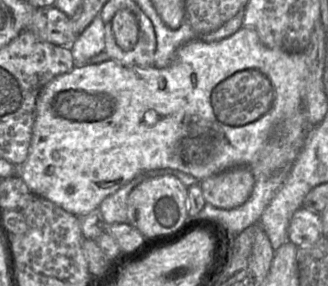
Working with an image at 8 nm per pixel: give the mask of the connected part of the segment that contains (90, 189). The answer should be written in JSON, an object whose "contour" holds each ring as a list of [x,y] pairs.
{"contour":[[[244,26],[220,41],[193,40],[184,44],[176,51],[172,62],[165,68],[124,66],[112,59],[99,64],[75,66],[71,71],[56,76],[39,93],[28,156],[21,166],[17,166],[16,176],[22,178],[35,196],[47,199],[75,216],[84,216],[99,208],[106,197],[115,193],[141,172],[172,168],[201,181],[234,167],[248,167],[258,160],[275,126],[299,111],[308,77],[309,67],[304,52],[290,53],[269,48],[260,41],[254,29]]]}

